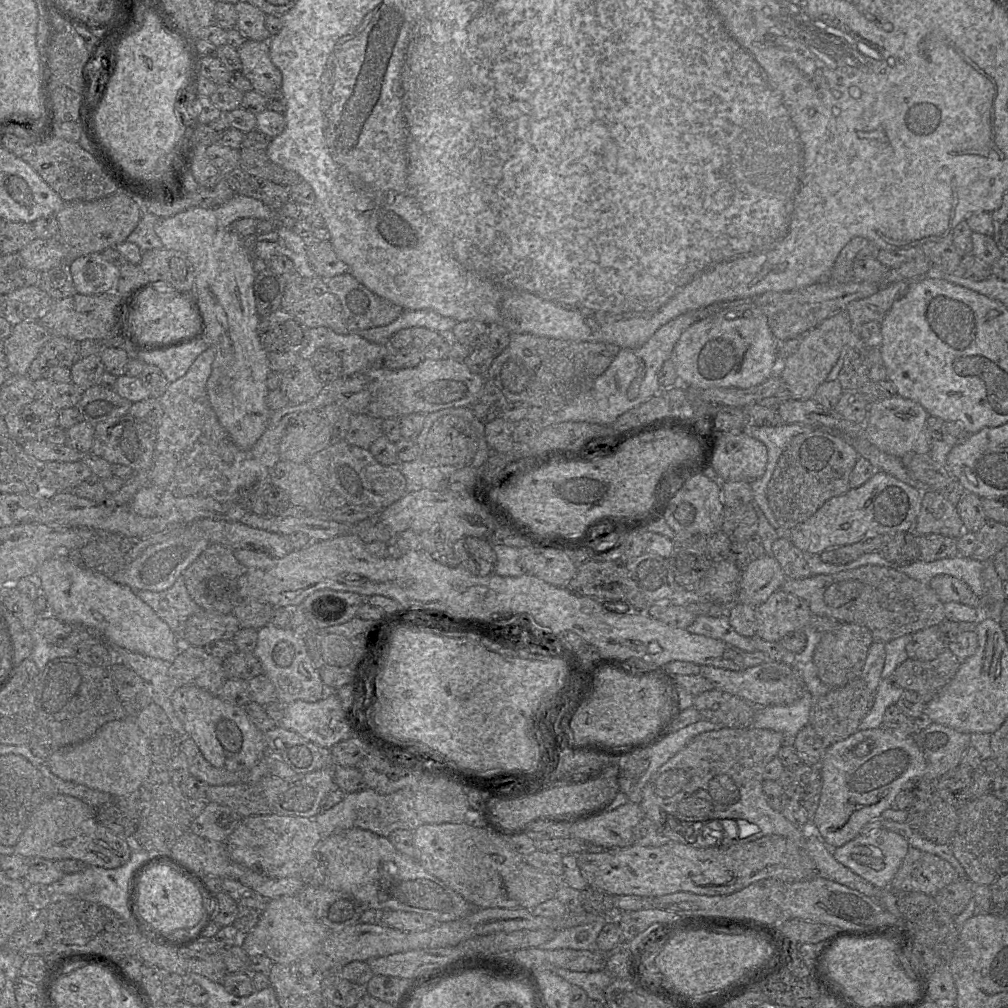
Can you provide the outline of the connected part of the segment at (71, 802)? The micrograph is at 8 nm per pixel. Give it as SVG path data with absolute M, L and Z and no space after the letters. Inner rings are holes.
M56 794L35 808L14 846L14 853L47 860L72 859L88 866L111 869L126 863L132 850L129 840L114 834L95 820L89 805L75 797Z

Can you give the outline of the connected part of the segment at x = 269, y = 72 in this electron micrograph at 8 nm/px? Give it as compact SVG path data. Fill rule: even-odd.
M248 39L238 47L238 53L241 72L251 82L255 91L268 95L280 89L282 76L270 58L269 41Z

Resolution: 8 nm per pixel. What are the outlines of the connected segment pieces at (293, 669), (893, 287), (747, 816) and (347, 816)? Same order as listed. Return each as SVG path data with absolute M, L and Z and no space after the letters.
M271 622L257 630L257 644L253 654L260 661L263 674L274 685L277 699L285 704L295 700L316 702L327 693L304 638L305 636L297 636L291 629L279 628Z
M898 281L883 286L877 293L867 298L850 302L845 311L851 322L851 331L860 335L862 325L869 321L881 325L893 304L906 294L911 282Z
M728 728L703 732L695 736L682 750L663 764L649 779L642 790L640 806L645 817L652 820L661 833L668 816L682 821L679 830L690 830L691 846L728 848L745 844L768 835L779 835L795 843L803 843L805 832L774 810L763 791L764 769L778 755L785 744L782 733L770 729Z
M410 786L390 794L379 794L369 787L349 792L342 801L326 811L320 811L314 819L323 837L351 828L361 828L388 837L394 830L414 831L422 824L414 808L414 796Z

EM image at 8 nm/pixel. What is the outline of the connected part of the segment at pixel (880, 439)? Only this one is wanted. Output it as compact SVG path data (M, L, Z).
M896 395L871 402L864 425L865 438L880 451L902 458L908 453L929 454L932 438L928 430L929 414L917 402Z

